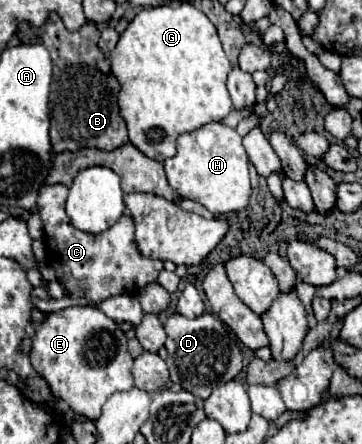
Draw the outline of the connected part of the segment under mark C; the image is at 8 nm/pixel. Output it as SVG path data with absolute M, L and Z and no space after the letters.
M62 184L40 188L38 196L38 214L44 222L44 244L48 250L48 266L54 268L58 284L64 288L70 298L86 298L92 306L98 306L102 300L120 294L136 294L146 284L158 280L160 270L164 268L160 260L152 260L140 254L134 240L134 220L124 214L112 228L100 234L88 234L72 226L64 206L66 206L68 188Z

